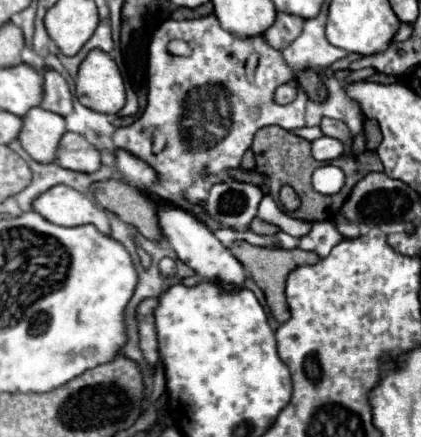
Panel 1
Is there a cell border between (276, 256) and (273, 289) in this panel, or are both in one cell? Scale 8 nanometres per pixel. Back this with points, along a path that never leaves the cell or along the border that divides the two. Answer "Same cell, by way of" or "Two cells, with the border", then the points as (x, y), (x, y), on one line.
Same cell, by way of (269, 273)

